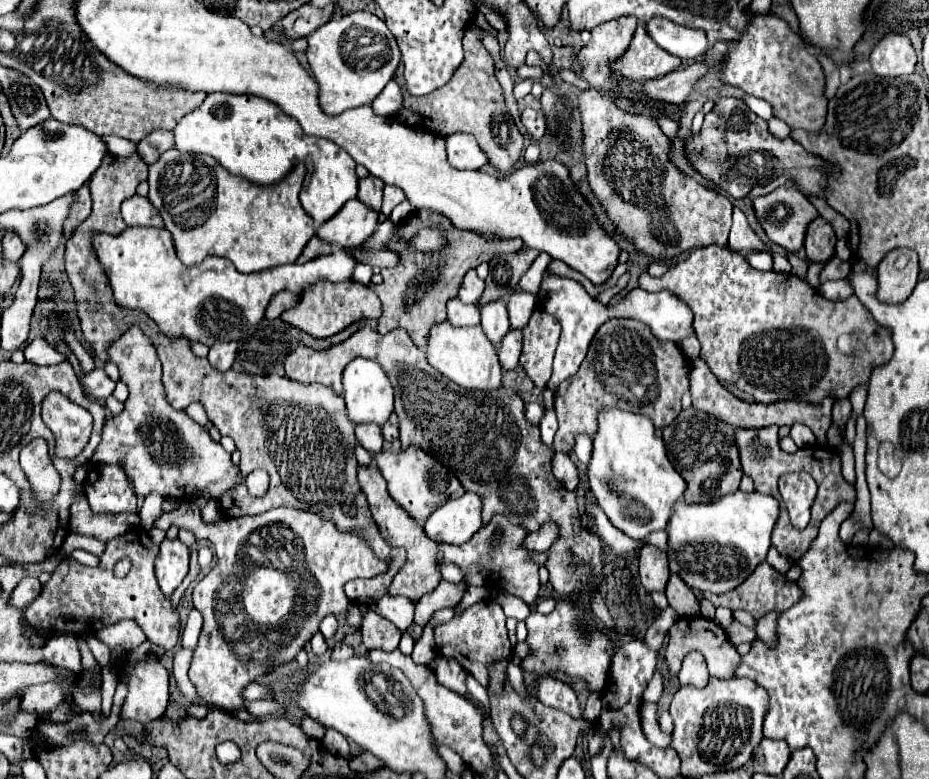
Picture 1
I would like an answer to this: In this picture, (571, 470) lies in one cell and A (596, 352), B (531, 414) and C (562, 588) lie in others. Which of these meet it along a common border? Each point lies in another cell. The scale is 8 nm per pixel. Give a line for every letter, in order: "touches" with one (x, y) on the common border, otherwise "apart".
A: touches (562, 451)
B: apart
C: touches (556, 477)

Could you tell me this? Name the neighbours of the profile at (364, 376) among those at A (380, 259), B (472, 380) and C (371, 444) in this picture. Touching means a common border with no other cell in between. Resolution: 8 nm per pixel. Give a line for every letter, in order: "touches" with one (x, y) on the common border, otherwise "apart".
A: apart
B: apart
C: touches (369, 422)

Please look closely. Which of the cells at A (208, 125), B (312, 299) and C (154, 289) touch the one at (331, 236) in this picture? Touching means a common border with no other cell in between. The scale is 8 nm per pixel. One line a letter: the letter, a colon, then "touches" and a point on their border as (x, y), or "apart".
A: touches (336, 213)
B: apart
C: touches (345, 248)

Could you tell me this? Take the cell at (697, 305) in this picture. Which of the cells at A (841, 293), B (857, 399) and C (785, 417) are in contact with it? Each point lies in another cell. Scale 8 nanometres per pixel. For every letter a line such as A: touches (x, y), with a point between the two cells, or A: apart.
A: touches (831, 299)
B: touches (856, 387)
C: touches (797, 398)

